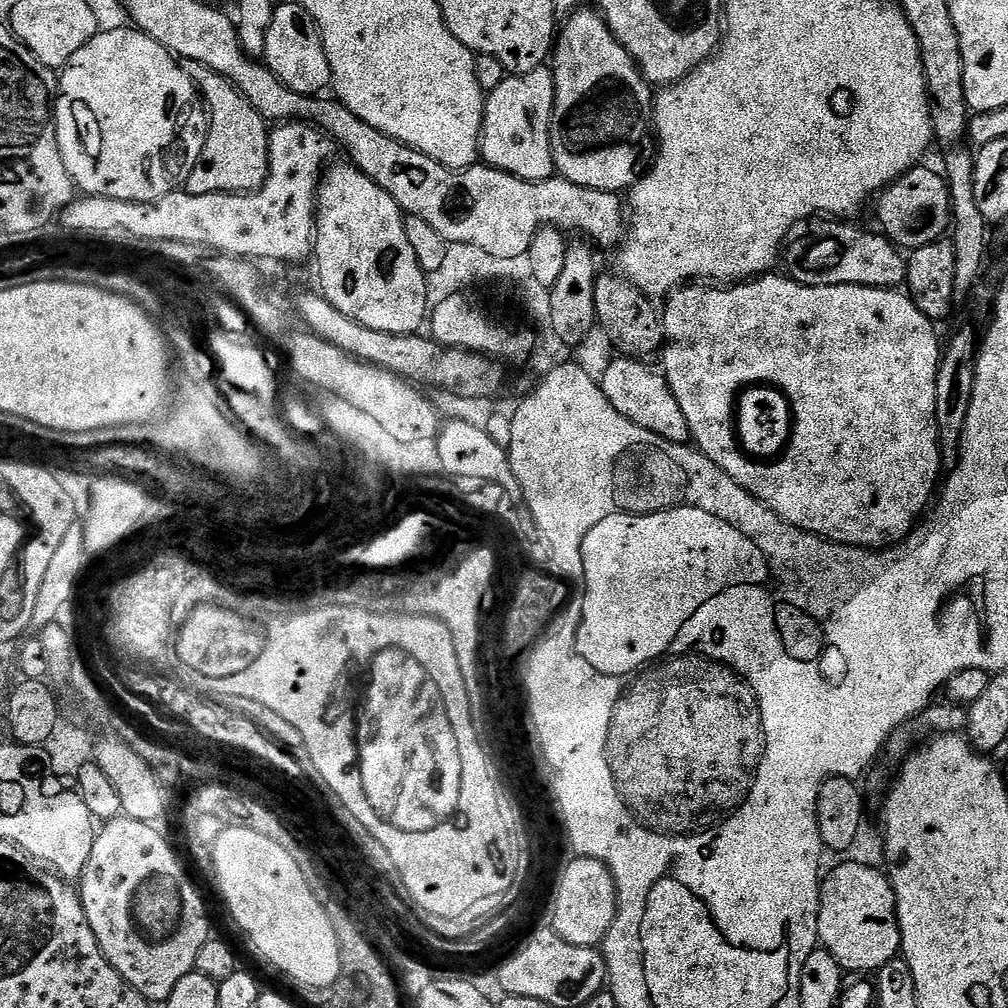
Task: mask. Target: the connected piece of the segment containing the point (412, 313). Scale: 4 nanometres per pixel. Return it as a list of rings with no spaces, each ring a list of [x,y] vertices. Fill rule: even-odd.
[[[333,163],[321,175],[320,188],[316,191],[314,261],[316,276],[320,279],[319,291],[338,311],[362,326],[370,326],[370,330],[403,336],[419,333],[420,323],[423,320],[425,323],[430,308],[426,302],[429,281],[420,269],[414,250],[410,250],[404,230],[405,213],[401,212],[398,202],[394,202],[394,198],[390,198],[390,194],[386,194],[386,190],[382,190],[382,186],[378,186],[366,173],[360,172],[351,163],[343,163]]]

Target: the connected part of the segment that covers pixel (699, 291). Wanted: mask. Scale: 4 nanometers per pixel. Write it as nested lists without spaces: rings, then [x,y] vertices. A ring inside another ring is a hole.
[[[765,274],[731,286],[705,286],[696,282],[675,289],[667,297],[668,305],[662,308],[662,375],[674,398],[678,398],[678,406],[686,418],[695,447],[709,456],[713,465],[731,483],[745,488],[775,516],[781,516],[787,524],[801,528],[803,532],[812,532],[823,540],[855,548],[887,548],[912,531],[918,517],[929,507],[942,476],[935,402],[935,380],[942,355],[942,340],[936,337],[937,325],[929,316],[922,314],[922,310],[918,310],[911,296],[894,288],[867,288],[861,284],[810,286],[800,284],[787,274],[776,275]]]

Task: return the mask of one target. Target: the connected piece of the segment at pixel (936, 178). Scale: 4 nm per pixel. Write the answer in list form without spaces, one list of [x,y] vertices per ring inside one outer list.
[[[917,166],[904,172],[875,197],[879,231],[901,250],[915,250],[941,239],[950,228],[947,179],[939,171]]]

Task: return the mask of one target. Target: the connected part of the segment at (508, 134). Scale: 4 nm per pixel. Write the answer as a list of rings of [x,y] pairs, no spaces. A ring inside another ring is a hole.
[[[541,66],[521,76],[509,75],[484,102],[484,121],[480,126],[479,159],[487,167],[509,172],[520,180],[551,180],[552,107],[556,87],[552,69]]]

